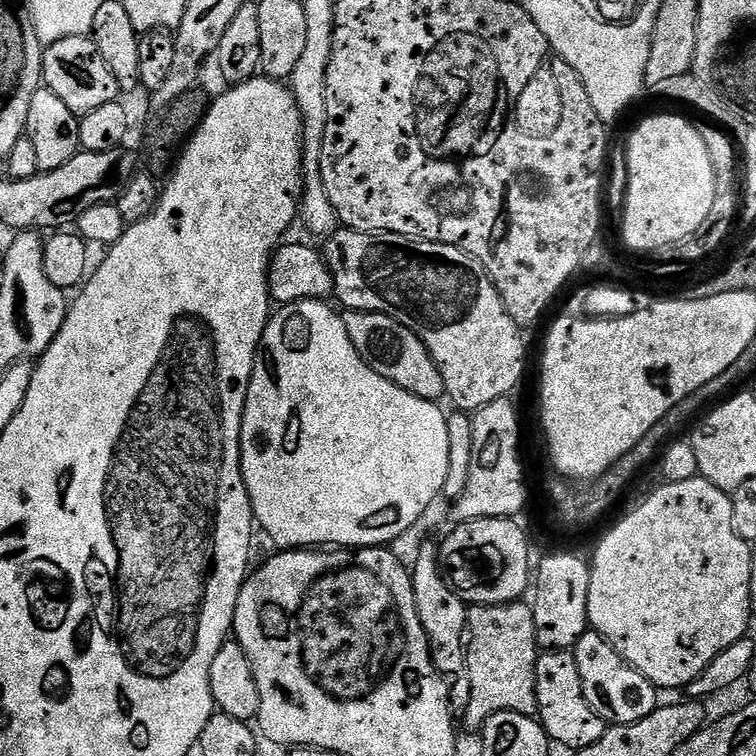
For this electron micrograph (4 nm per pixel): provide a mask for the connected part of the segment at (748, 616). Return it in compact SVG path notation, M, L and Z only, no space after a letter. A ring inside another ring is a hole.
M697 474L692 476L686 482L674 482L669 484L667 482L661 483L661 488L657 492L652 492L632 513L629 514L625 520L620 520L616 524L616 528L612 528L600 540L600 545L596 548L596 553L590 556L590 594L588 595L588 623L591 631L602 634L602 638L606 638L606 642L610 642L610 646L614 646L614 650L618 650L618 654L622 654L622 658L626 662L630 662L630 666L634 666L639 670L645 678L656 685L657 689L664 690L664 688L680 688L680 690L687 689L690 682L694 682L702 674L702 670L706 670L706 666L710 666L710 662L714 662L714 658L718 658L718 654L722 654L722 650L726 650L726 646L734 646L734 642L745 639L749 635L748 623L752 620L752 549L753 545L747 540L741 538L736 533L734 526L734 511L731 504L731 495L722 491L718 486L714 486L710 481L705 480L703 476Z

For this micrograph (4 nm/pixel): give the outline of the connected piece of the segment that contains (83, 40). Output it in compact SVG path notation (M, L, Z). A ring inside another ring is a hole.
M91 35L62 38L62 42L54 42L44 48L43 87L54 90L75 116L90 114L90 110L98 110L98 106L117 103L121 95L118 78L110 74L110 66L106 66L102 54L98 54L98 46Z

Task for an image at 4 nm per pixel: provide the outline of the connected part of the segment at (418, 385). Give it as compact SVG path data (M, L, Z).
M348 310L343 313L343 318L346 334L350 334L350 342L354 342L354 350L358 350L362 362L366 362L366 366L370 366L374 374L382 374L382 378L423 400L440 402L445 399L440 367L434 362L430 350L426 350L418 334L402 326L402 322L377 312Z

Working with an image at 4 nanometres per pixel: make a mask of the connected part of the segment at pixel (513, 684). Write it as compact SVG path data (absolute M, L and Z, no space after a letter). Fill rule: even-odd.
M474 604L468 610L466 651L470 674L470 706L462 714L462 724L483 729L485 722L499 712L536 716L536 627L532 605Z

